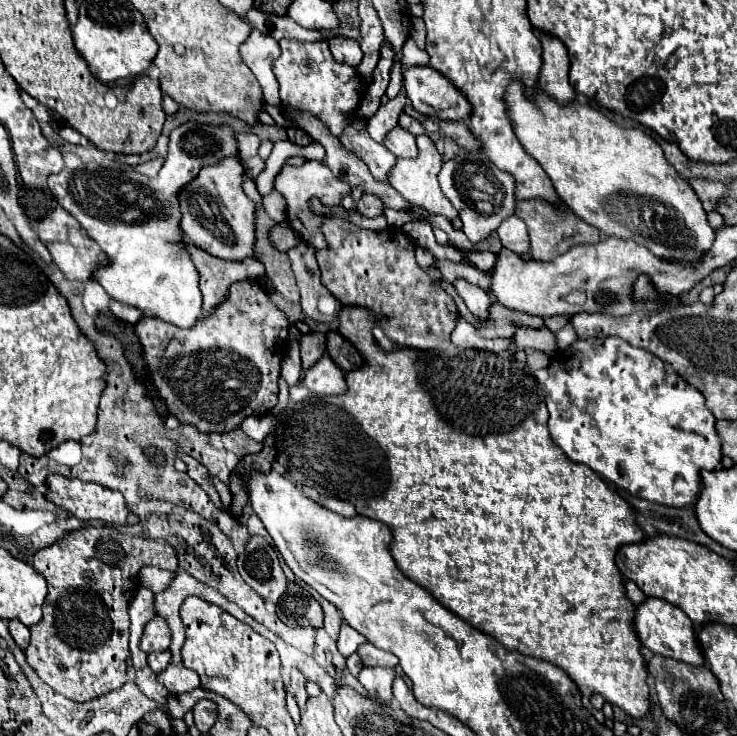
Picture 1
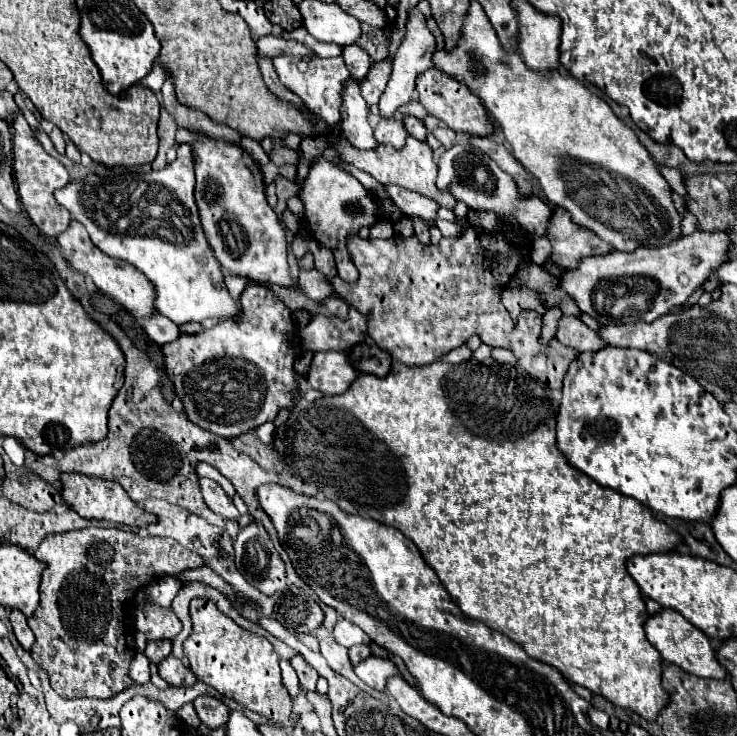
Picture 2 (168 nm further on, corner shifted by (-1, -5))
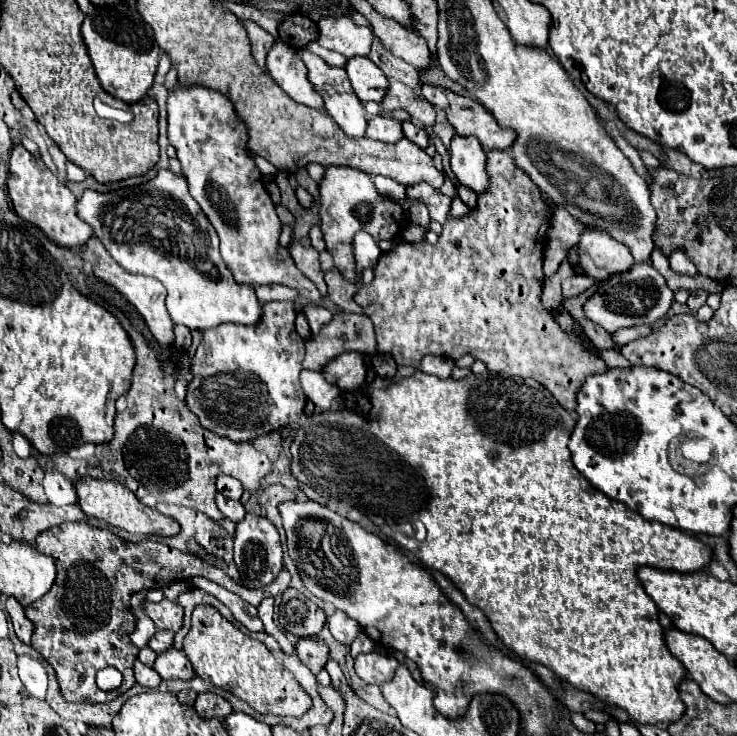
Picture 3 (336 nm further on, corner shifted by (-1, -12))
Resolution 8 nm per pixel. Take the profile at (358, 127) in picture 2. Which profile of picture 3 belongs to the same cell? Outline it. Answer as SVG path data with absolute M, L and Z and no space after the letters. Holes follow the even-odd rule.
M300 48L298 50L298 58L306 64L308 72L310 72L310 82L314 84L314 88L320 92L320 96L324 98L324 104L326 104L326 112L332 116L332 120L340 126L340 130L348 136L348 138L364 138L366 134L366 112L364 112L364 106L360 102L360 98L356 96L350 80L348 80L348 74L344 68L334 68L334 66L328 66L322 58L314 56L312 52L308 52L306 48Z

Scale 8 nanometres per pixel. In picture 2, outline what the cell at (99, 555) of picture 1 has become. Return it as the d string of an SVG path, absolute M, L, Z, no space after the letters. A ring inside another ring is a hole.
M86 527L86 529L78 529L78 531L68 531L68 533L52 533L52 535L46 535L46 539L42 539L42 543L38 545L38 549L34 551L34 557L38 557L40 561L46 561L48 567L44 569L42 573L42 583L40 583L40 605L38 609L34 611L32 617L28 617L28 625L30 629L34 631L36 635L36 641L30 649L34 661L48 673L50 677L50 683L52 683L52 689L66 697L66 699L78 699L78 697L98 697L98 699L108 699L108 697L114 697L116 693L124 691L126 687L132 685L132 679L128 675L128 667L130 667L130 661L134 657L134 633L136 633L136 627L134 627L134 593L138 587L144 587L148 585L152 579L156 577L162 577L162 575L178 575L182 571L188 571L188 569L198 569L198 567L204 567L204 561L200 555L192 553L190 549L182 547L180 543L176 543L174 539L168 539L168 537L140 537L136 533L130 533L130 531L124 531L124 529L116 529L116 527ZM146 541L154 543L150 545L152 551L146 549Z

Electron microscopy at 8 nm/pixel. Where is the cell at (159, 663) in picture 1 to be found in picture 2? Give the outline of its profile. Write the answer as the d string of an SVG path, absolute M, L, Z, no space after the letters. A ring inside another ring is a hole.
M148 641L144 653L150 661L160 663L164 657L168 657L172 653L172 643L170 641Z

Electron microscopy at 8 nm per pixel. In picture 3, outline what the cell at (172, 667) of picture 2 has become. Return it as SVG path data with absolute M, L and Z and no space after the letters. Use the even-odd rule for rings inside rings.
M170 648L168 652L158 654L156 662L154 662L154 670L160 674L162 680L192 680L194 678L194 670L190 660L184 656L182 650Z

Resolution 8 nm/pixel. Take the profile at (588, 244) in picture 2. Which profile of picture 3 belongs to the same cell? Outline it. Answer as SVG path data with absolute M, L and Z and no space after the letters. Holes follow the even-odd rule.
M586 228L580 234L578 266L584 276L594 280L606 280L606 276L632 268L632 264L634 258L630 250L606 232Z

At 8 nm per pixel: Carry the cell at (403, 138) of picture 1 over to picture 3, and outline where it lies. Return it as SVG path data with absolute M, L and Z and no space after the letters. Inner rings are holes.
M374 116L368 122L368 130L366 136L372 140L380 140L380 142L398 142L400 138L404 138L402 134L402 126L398 120L394 120L392 116Z

